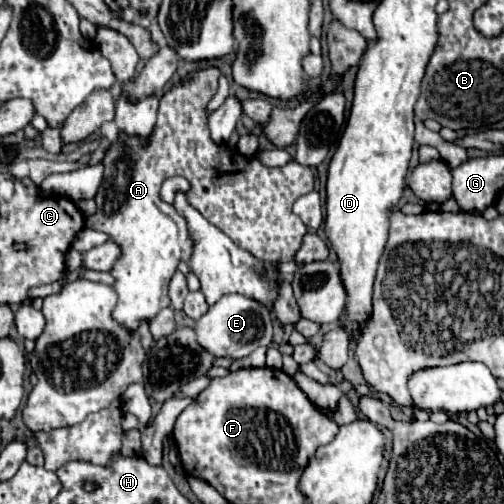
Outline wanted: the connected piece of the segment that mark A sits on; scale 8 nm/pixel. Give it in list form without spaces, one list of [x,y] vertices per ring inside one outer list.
[[[208,66],[186,74],[180,84],[172,86],[160,98],[158,120],[150,136],[138,138],[120,132],[116,146],[110,144],[104,154],[102,160],[104,180],[94,198],[98,210],[94,216],[86,218],[86,226],[110,234],[110,238],[122,246],[122,258],[112,268],[112,276],[116,278],[114,288],[118,294],[118,304],[112,316],[128,330],[136,330],[140,320],[152,320],[162,308],[170,306],[168,298],[170,278],[174,276],[178,262],[180,260],[188,262],[192,256],[194,240],[188,234],[186,218],[182,218],[182,214],[178,214],[178,210],[174,210],[172,204],[166,204],[160,198],[160,186],[170,176],[184,176],[186,180],[190,180],[190,190],[186,192],[190,206],[194,206],[210,224],[220,228],[228,238],[232,238],[240,248],[248,250],[256,258],[266,262],[292,262],[294,254],[302,246],[306,226],[292,212],[292,204],[296,202],[296,198],[308,194],[314,188],[314,172],[310,170],[310,166],[302,166],[294,160],[290,160],[286,166],[270,168],[262,164],[258,154],[244,156],[236,148],[230,148],[228,144],[214,142],[208,130],[206,106],[218,90],[218,78],[220,78],[218,66]]]

